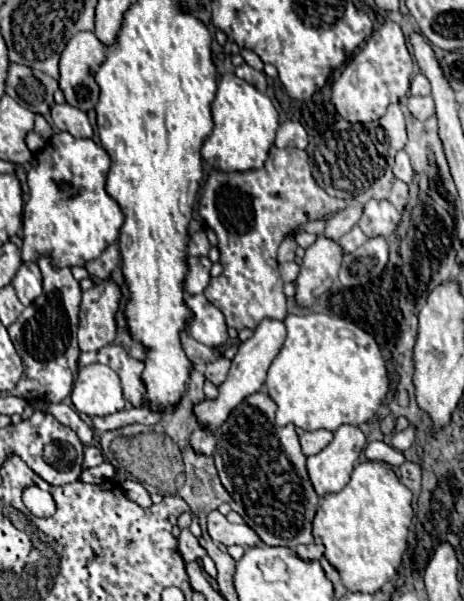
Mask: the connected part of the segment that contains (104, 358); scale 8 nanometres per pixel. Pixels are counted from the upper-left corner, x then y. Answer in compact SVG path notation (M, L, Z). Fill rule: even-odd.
M109 344L101 350L97 350L95 354L85 352L79 356L79 366L91 364L91 362L101 362L107 364L109 368L113 368L117 372L117 376L121 378L121 386L123 386L123 396L125 400L129 400L135 408L141 406L149 406L147 398L145 398L145 382L141 378L145 364L131 358L129 352L119 346L119 344Z

